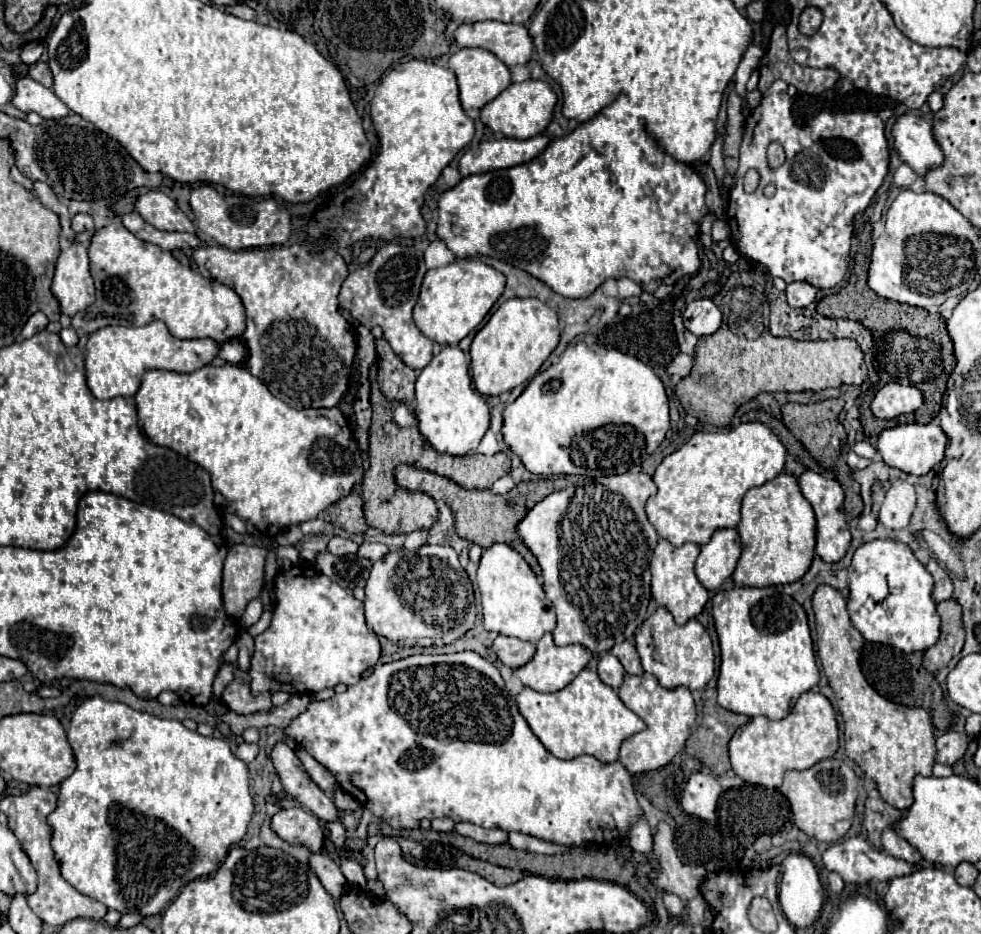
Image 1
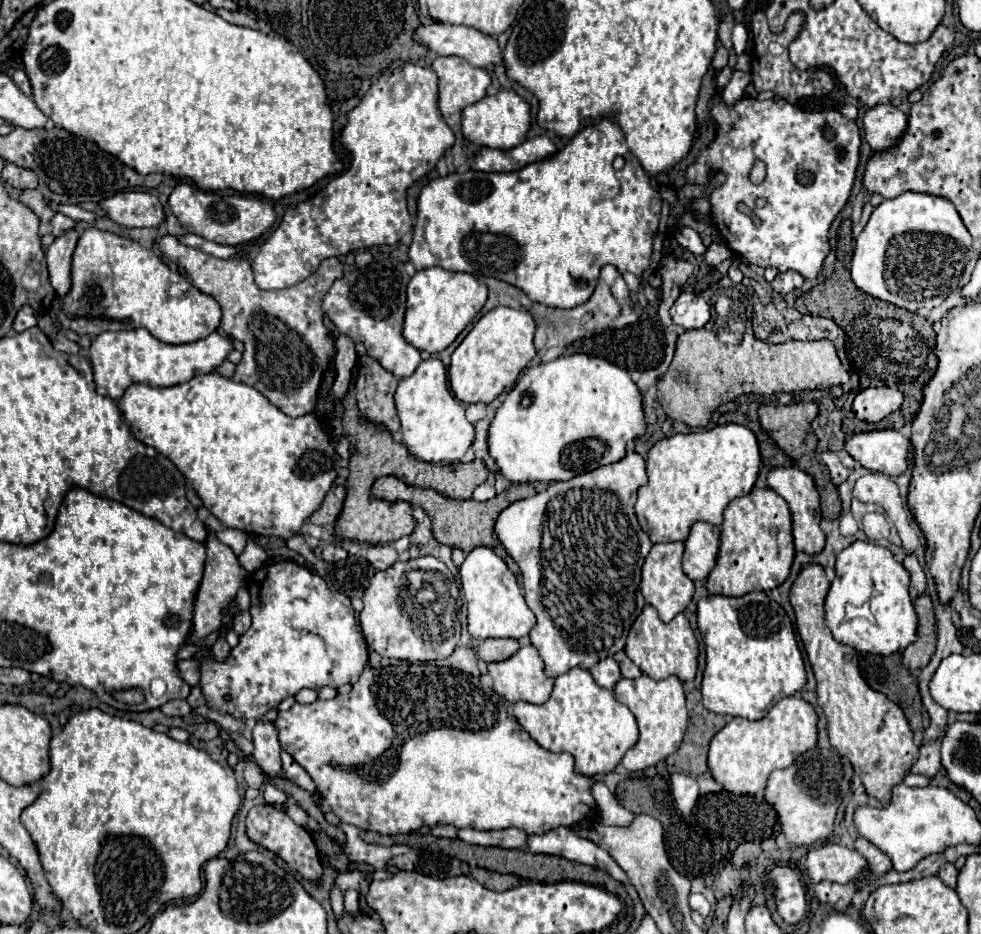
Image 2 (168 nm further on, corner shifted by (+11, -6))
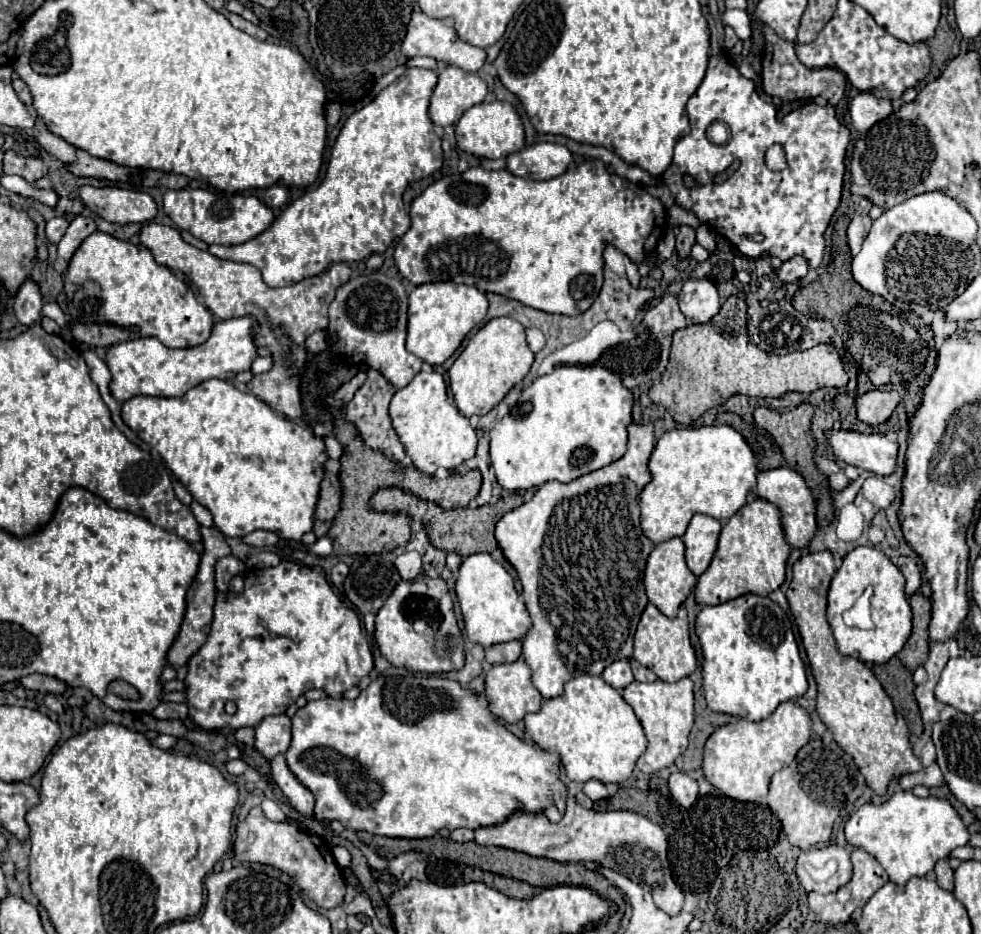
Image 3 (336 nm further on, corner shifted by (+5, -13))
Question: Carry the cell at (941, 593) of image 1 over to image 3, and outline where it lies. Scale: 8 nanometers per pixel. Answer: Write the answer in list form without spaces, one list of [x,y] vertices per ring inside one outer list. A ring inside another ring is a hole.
[[[906,556],[898,558],[896,560],[896,566],[902,570],[902,574],[906,578],[906,596],[908,598],[914,596],[920,590],[920,586],[922,586],[922,570],[918,568],[916,560],[906,558]]]

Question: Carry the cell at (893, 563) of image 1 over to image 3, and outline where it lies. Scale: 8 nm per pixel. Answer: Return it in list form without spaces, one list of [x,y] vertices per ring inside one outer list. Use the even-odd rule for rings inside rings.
[[[858,546],[844,556],[842,568],[834,574],[828,590],[828,624],[836,638],[838,650],[844,656],[854,656],[862,662],[886,664],[896,656],[912,632],[912,608],[904,594],[906,578],[892,564],[892,560],[876,546]],[[872,592],[870,620],[874,628],[848,628],[842,620],[842,614],[854,606],[854,602],[864,594]]]

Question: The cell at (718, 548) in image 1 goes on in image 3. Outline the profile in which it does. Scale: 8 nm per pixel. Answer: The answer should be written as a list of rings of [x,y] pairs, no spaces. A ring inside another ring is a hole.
[[[696,514],[690,520],[690,526],[682,540],[686,544],[686,564],[694,576],[702,576],[710,566],[718,548],[720,530],[722,524],[706,514]]]

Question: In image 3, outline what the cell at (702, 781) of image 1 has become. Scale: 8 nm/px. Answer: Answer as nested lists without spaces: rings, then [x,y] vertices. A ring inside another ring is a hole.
[[[672,772],[670,774],[668,790],[684,808],[690,808],[696,802],[696,798],[698,798],[698,784],[696,784],[696,780],[690,778],[684,772]]]

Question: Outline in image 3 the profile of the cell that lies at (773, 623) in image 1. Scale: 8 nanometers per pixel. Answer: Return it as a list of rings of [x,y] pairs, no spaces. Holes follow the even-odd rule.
[[[746,594],[718,606],[704,606],[696,618],[704,666],[702,688],[710,710],[746,720],[766,720],[778,704],[808,690],[806,668],[790,618],[770,598]]]

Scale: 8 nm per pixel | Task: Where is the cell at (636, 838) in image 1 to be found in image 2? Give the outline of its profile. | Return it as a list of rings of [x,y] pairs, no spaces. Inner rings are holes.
[[[594,781],[592,783],[592,797],[596,799],[598,811],[600,811],[600,819],[608,825],[630,825],[630,821],[634,819],[634,813],[624,809],[616,797],[608,791],[608,787],[602,781]]]

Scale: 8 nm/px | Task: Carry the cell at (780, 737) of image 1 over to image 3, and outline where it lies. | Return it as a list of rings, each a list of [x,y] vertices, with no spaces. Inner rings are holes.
[[[794,700],[782,702],[766,720],[734,724],[718,728],[704,746],[704,776],[706,780],[722,790],[726,796],[740,802],[764,802],[770,778],[780,768],[788,766],[798,750],[810,742],[812,720],[810,714]]]

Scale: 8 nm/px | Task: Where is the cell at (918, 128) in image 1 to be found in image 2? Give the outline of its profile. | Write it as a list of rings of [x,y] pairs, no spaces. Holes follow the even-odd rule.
[[[878,103],[876,107],[868,107],[862,113],[864,137],[874,151],[892,147],[906,131],[906,123],[906,115],[888,103]]]

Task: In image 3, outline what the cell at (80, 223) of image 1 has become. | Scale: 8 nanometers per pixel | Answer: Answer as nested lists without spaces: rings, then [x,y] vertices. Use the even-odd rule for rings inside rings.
[[[52,218],[52,220],[48,220],[48,224],[46,224],[46,238],[48,238],[52,244],[58,244],[66,230],[68,230],[66,218]]]

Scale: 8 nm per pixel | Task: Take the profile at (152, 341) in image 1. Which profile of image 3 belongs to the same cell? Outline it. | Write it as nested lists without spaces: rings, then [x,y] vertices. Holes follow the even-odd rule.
[[[250,316],[216,322],[212,328],[212,336],[204,344],[196,348],[182,348],[182,350],[166,348],[158,338],[138,338],[138,340],[112,344],[106,352],[106,364],[112,372],[110,392],[120,402],[126,402],[138,394],[180,398],[190,388],[198,386],[204,380],[210,378],[234,380],[238,372],[250,368],[256,356],[252,326],[254,320]]]

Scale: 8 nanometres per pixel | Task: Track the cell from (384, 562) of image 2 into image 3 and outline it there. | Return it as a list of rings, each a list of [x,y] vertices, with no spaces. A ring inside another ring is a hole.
[[[404,552],[394,558],[394,568],[398,570],[402,580],[412,580],[420,572],[420,554],[414,552]]]

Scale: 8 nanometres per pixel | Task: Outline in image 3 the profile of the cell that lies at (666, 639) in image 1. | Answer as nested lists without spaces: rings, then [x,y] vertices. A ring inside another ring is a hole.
[[[648,604],[634,634],[634,658],[650,668],[664,682],[678,682],[696,670],[696,650],[688,634],[688,616],[682,606],[674,620],[666,618],[654,604]]]

